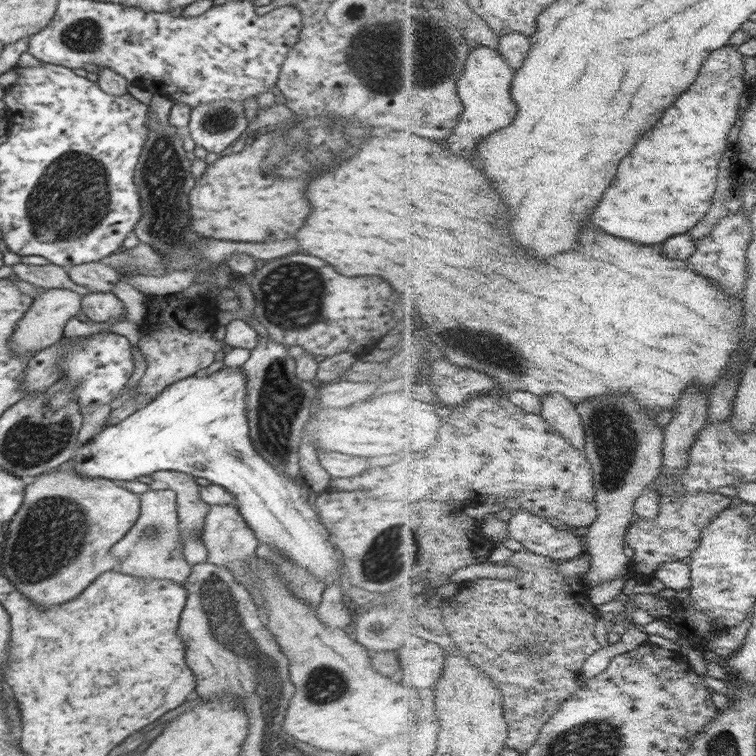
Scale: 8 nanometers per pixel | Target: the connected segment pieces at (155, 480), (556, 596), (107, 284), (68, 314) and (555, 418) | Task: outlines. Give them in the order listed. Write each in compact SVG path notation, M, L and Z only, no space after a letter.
M160 471L150 475L150 490L173 490L176 493L181 541L190 533L200 536L203 530L204 517L212 506L200 498L201 486L196 483L196 477L175 472Z
M527 549L516 552L510 558L510 562L512 566L516 566L516 568L521 570L521 574L516 576L516 578L482 578L470 580L469 584L458 593L458 596L450 601L449 633L454 638L456 646L469 656L471 663L477 667L482 667L486 671L486 674L489 674L489 677L492 677L494 682L497 682L498 686L505 692L505 713L510 723L508 747L515 748L522 752L522 754L526 754L537 744L537 740L542 735L542 730L544 730L545 726L551 721L551 718L561 709L561 706L569 698L574 697L581 691L582 686L578 684L580 682L580 674L583 674L583 669L589 658L593 657L603 647L600 646L600 642L596 638L596 626L598 626L600 613L598 612L598 607L592 604L592 600L588 596L591 589L586 584L586 580L582 580L582 575L572 577L559 574L558 566L560 566L561 561L550 558L549 556L536 554Z
M101 261L75 264L66 269L72 282L85 286L90 293L112 293L114 286L125 276Z
M66 289L44 290L34 299L33 305L17 322L9 338L9 348L21 354L36 353L58 343L63 338L64 326L70 318L81 312L81 296Z
M552 393L543 396L543 415L560 431L572 446L582 454L587 448L587 432L579 405L565 394Z

